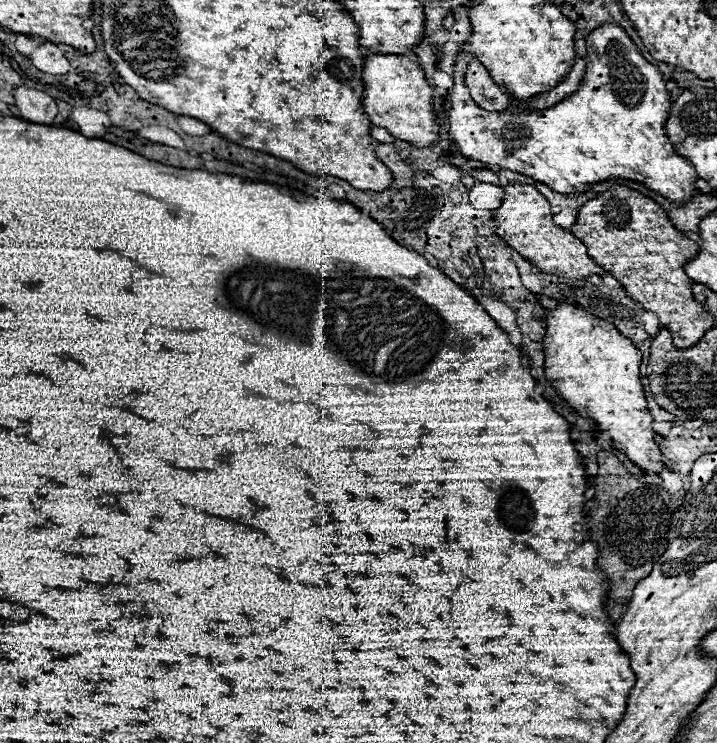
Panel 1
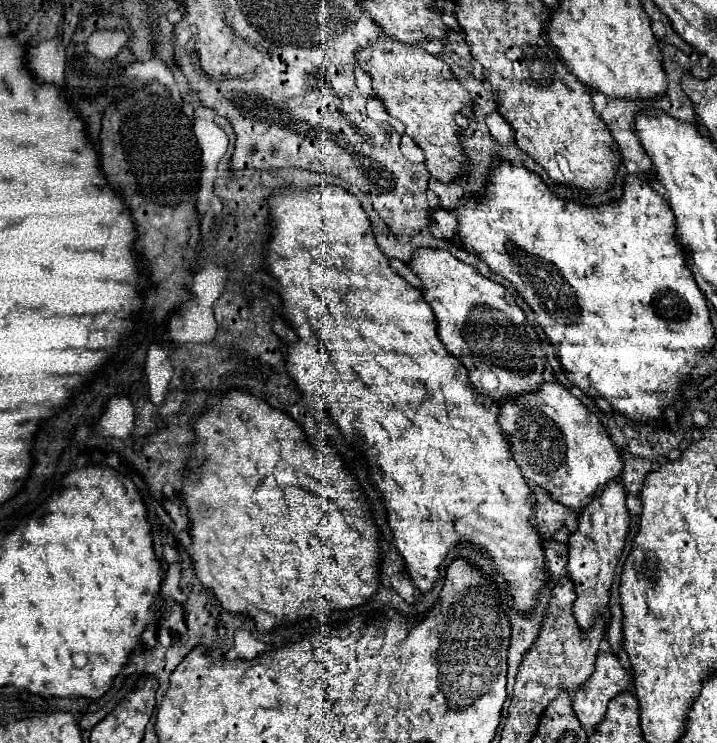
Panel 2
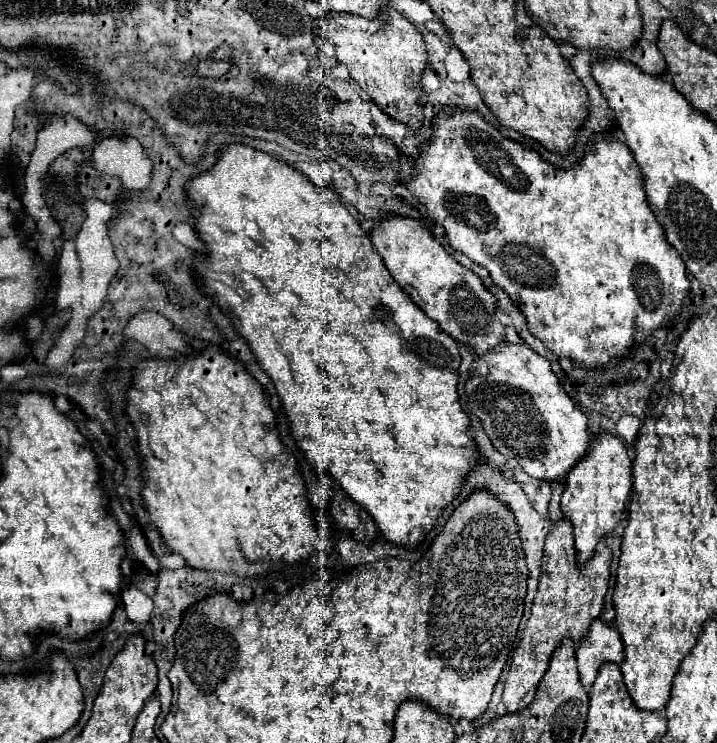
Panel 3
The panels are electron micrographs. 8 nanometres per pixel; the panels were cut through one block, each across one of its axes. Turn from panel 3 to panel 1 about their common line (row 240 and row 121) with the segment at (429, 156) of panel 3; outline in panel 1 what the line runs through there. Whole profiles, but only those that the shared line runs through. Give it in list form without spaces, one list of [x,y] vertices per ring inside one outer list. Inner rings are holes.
[[[604,24],[594,32],[590,32],[586,36],[586,44],[588,44],[588,56],[586,56],[588,66],[580,90],[570,98],[566,98],[564,102],[540,112],[528,106],[512,106],[504,110],[504,114],[482,110],[476,102],[472,102],[470,92],[462,82],[462,74],[456,74],[454,70],[454,92],[452,92],[452,110],[448,112],[448,124],[450,124],[448,132],[456,144],[456,150],[470,160],[502,166],[512,172],[530,176],[550,186],[554,192],[568,196],[584,194],[590,184],[606,182],[610,178],[624,178],[644,184],[648,190],[658,192],[676,206],[684,206],[686,202],[692,200],[692,196],[698,194],[696,180],[700,176],[686,158],[676,154],[674,146],[668,140],[666,122],[670,118],[672,96],[666,90],[666,80],[662,78],[660,70],[654,64],[646,62],[636,44],[628,38],[628,34],[614,24]]]

